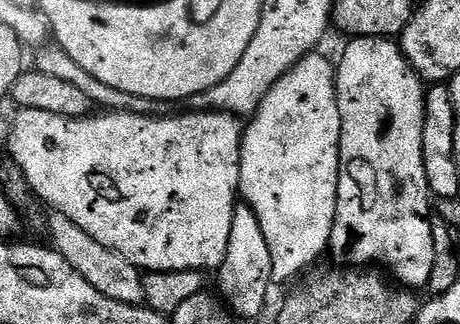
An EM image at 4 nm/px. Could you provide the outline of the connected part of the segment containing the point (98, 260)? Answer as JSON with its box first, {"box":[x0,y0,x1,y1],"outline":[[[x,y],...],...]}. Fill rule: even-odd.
{"box":[48,212,144,304],"outline":[[[52,212],[49,217],[48,232],[52,235],[51,247],[55,248],[58,254],[62,254],[62,258],[66,258],[66,262],[70,262],[70,266],[74,266],[74,270],[78,270],[78,274],[90,286],[94,286],[94,290],[106,294],[106,298],[123,304],[144,304],[144,276],[141,269],[135,268],[125,256],[119,256],[114,250],[94,242],[94,238],[86,234],[86,230],[74,226],[74,222],[70,222],[70,218],[66,218],[62,213]]]}

